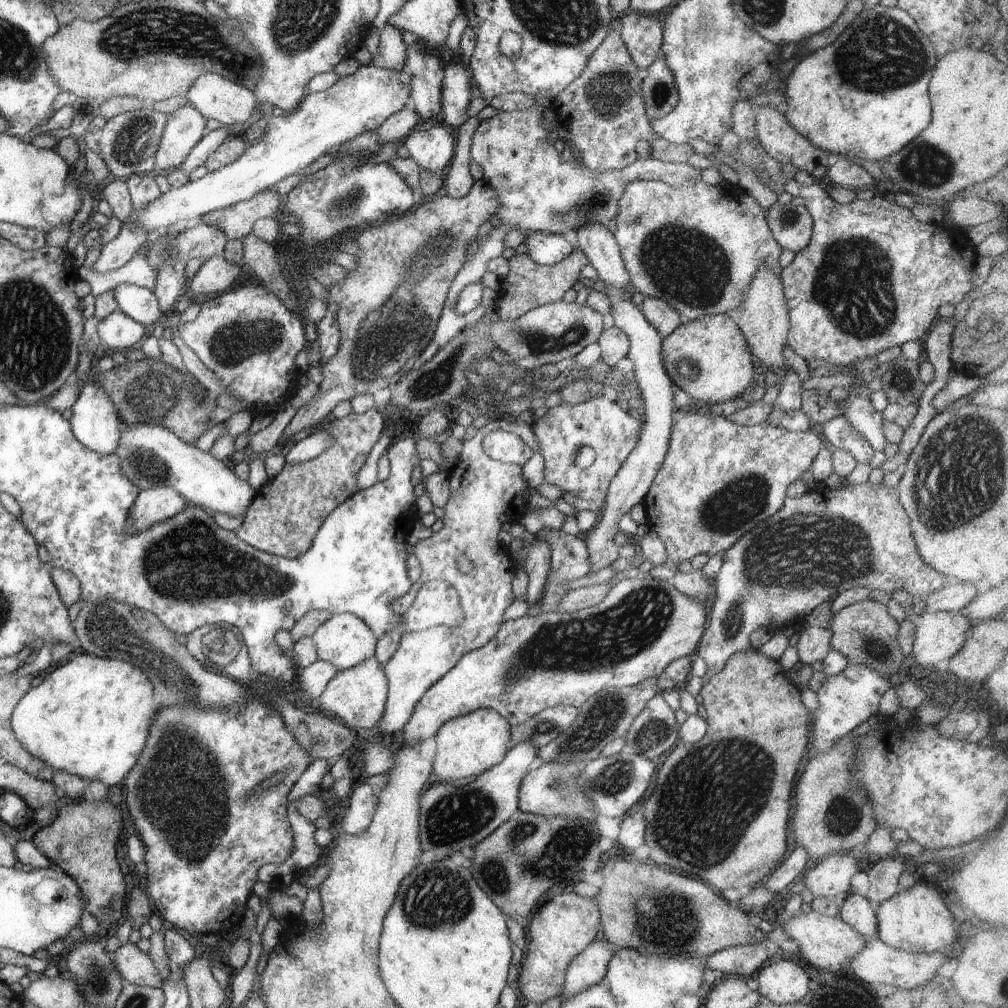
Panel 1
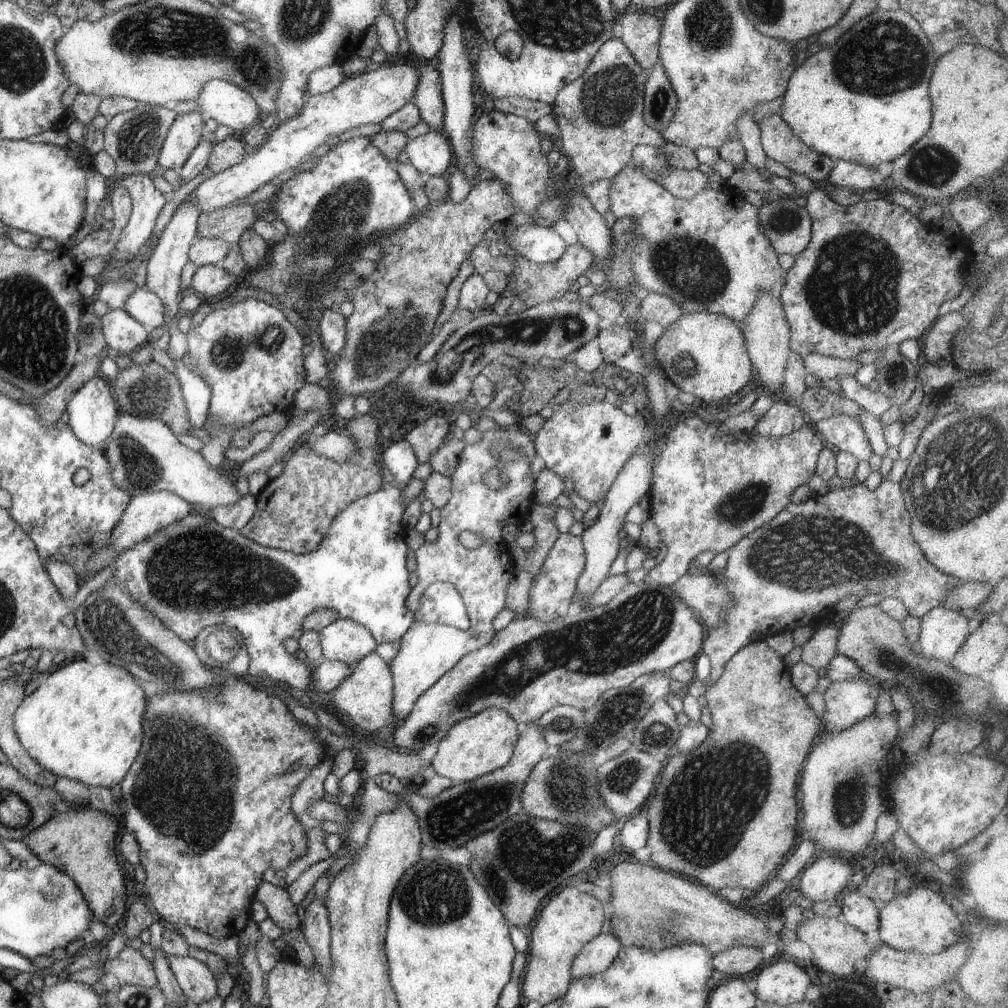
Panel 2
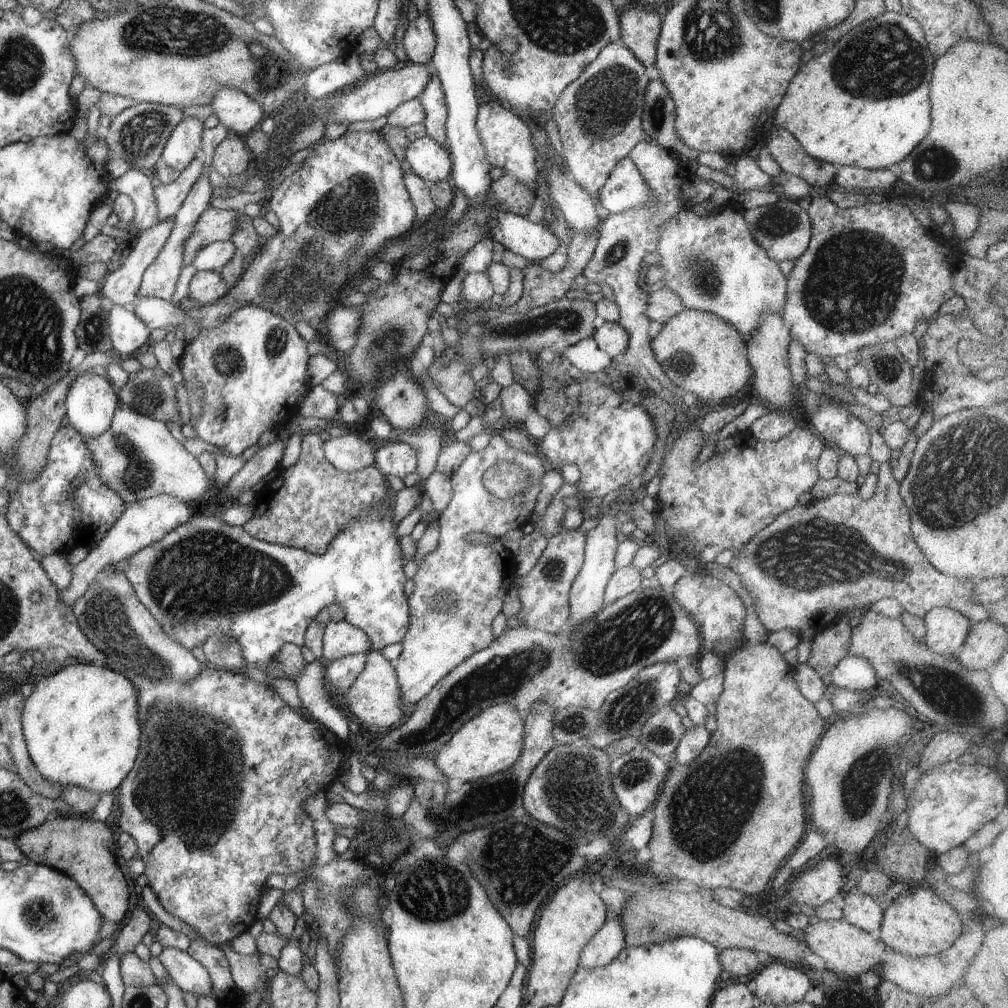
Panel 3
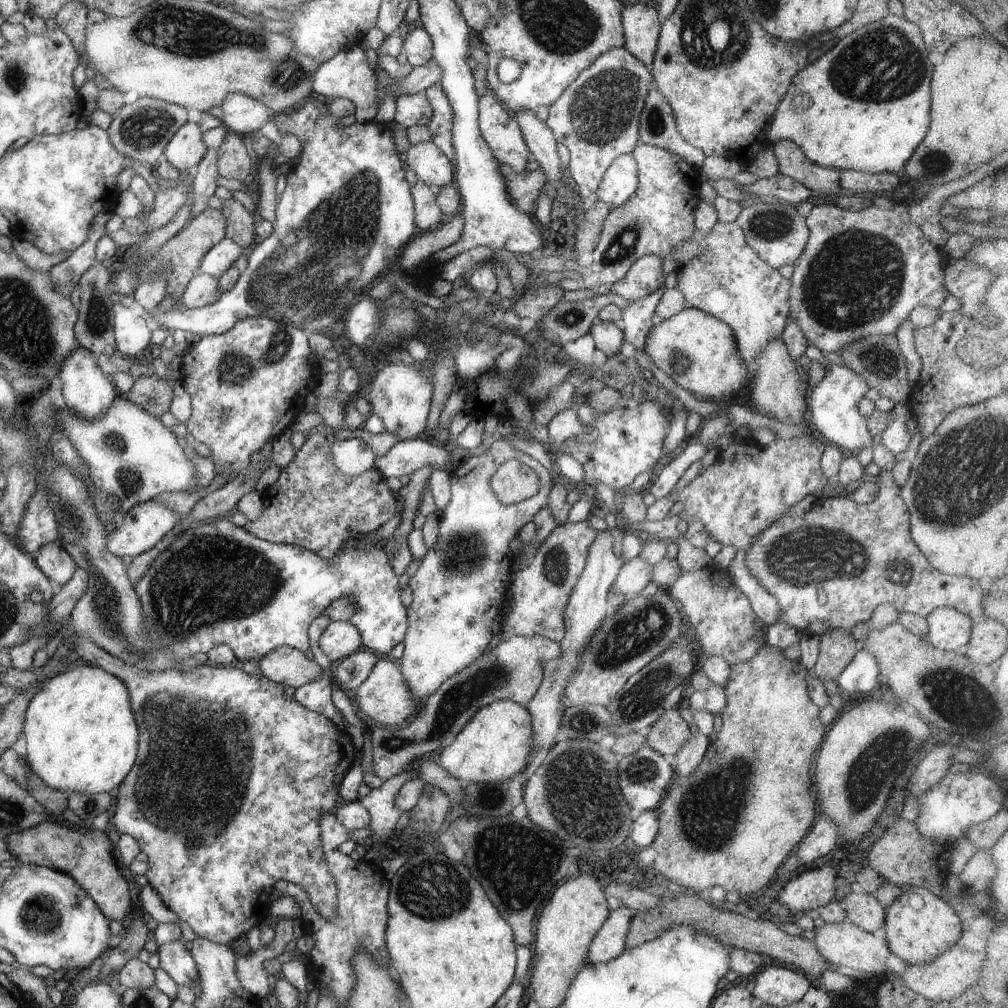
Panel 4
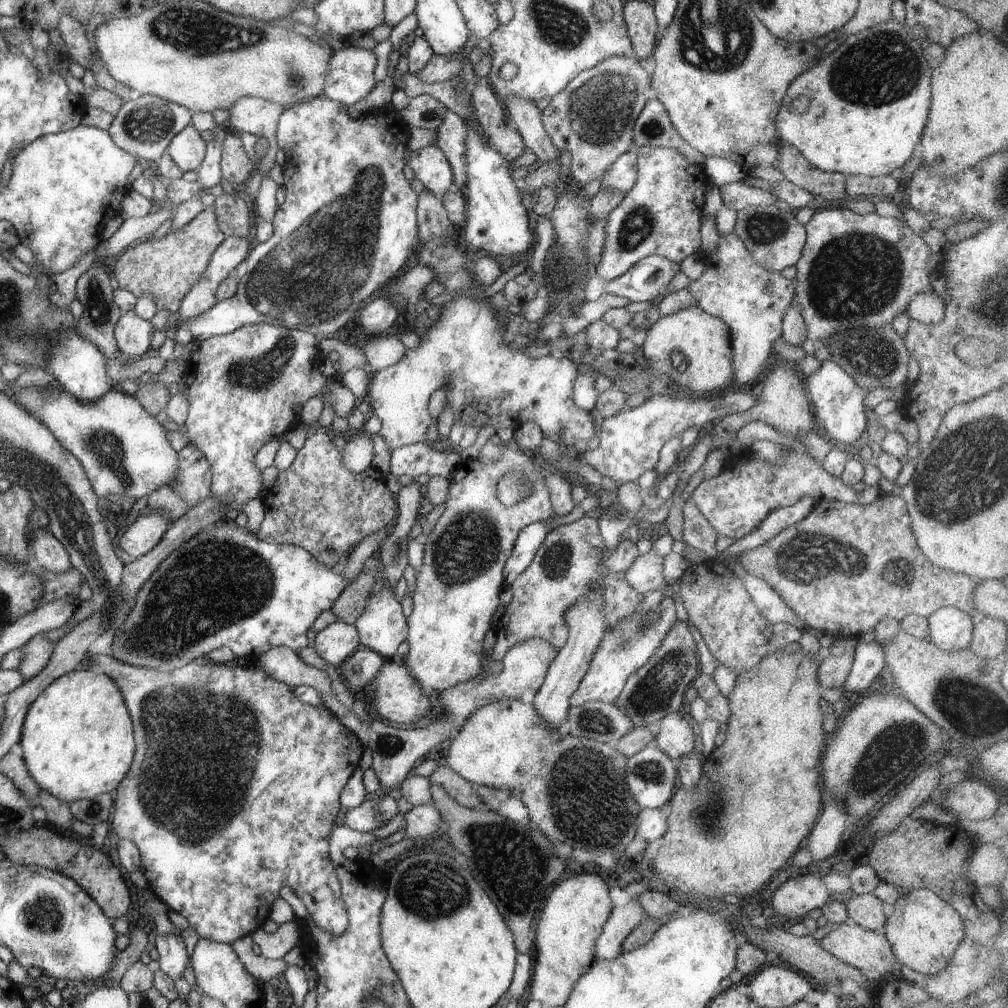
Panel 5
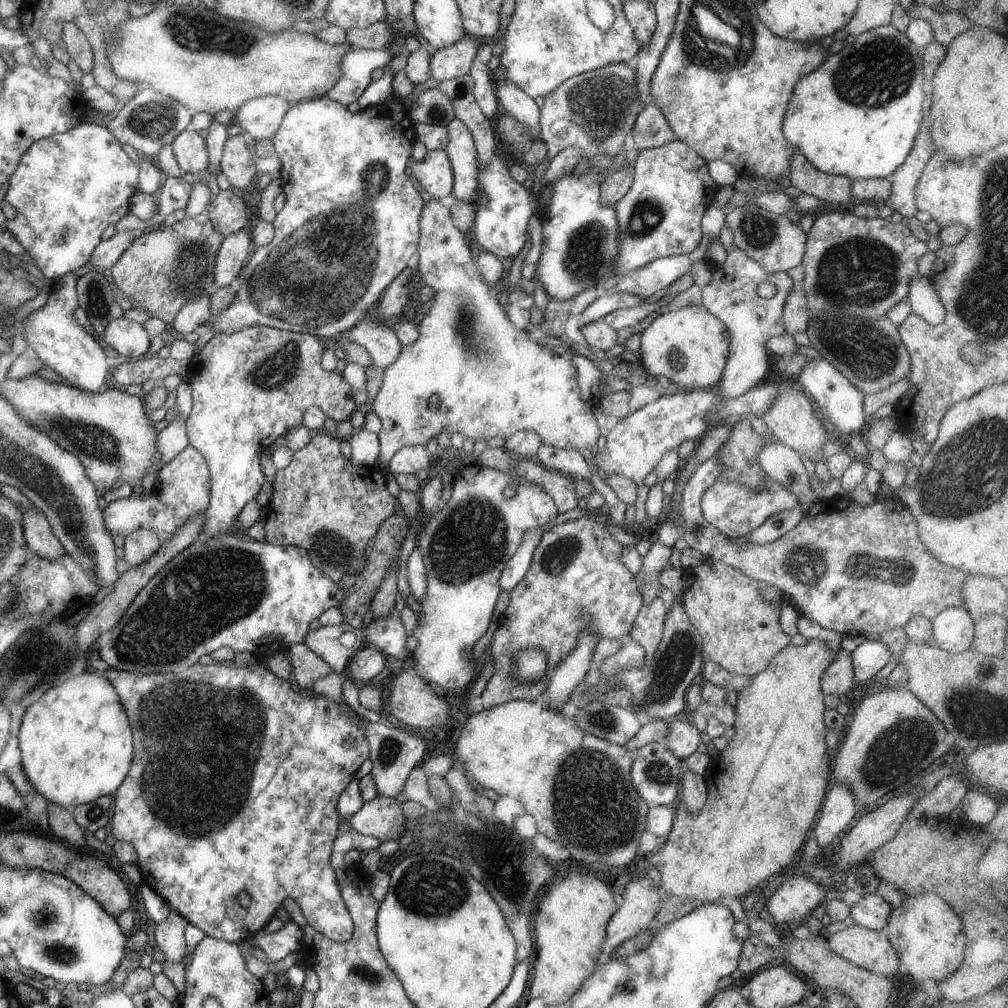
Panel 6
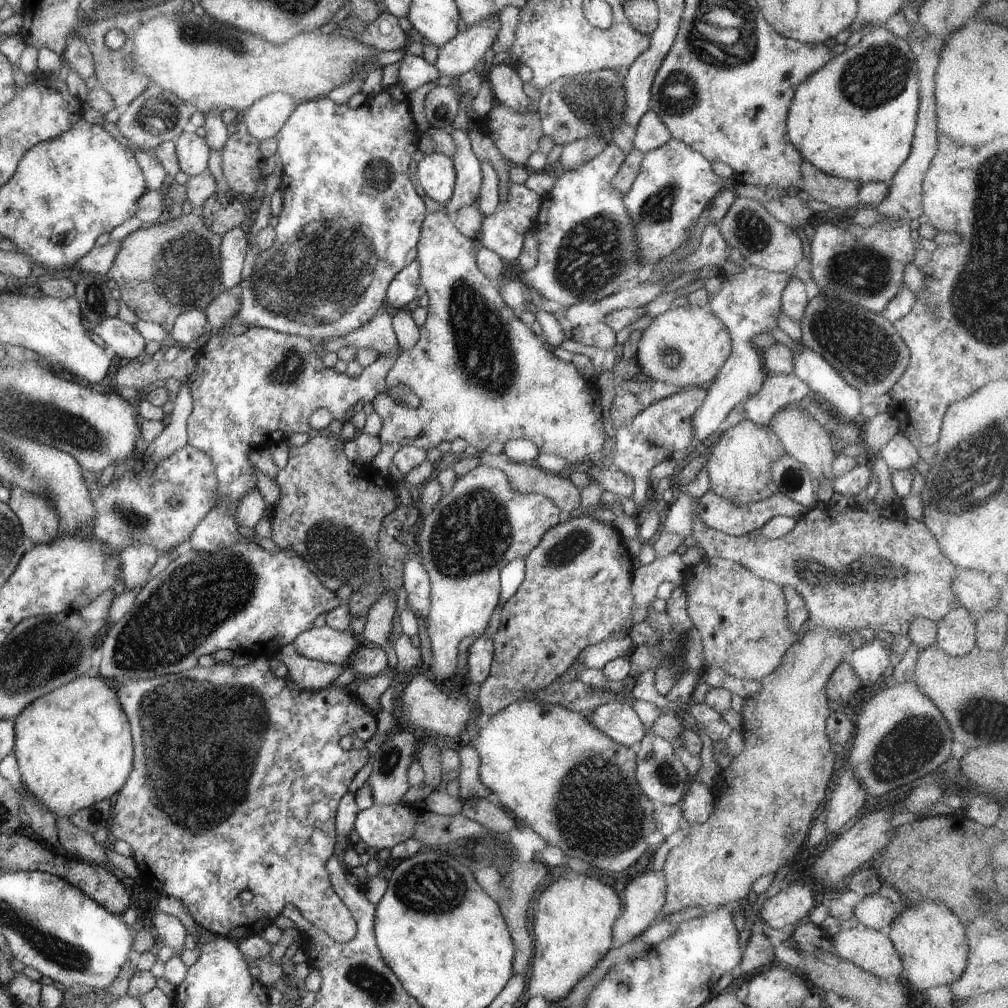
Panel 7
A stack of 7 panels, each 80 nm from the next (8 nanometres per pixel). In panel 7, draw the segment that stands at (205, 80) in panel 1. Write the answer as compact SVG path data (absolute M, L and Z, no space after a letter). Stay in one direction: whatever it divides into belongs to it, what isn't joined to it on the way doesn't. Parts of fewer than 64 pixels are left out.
M275 92L257 100L240 114L249 133L259 141L274 138L297 107L289 94Z

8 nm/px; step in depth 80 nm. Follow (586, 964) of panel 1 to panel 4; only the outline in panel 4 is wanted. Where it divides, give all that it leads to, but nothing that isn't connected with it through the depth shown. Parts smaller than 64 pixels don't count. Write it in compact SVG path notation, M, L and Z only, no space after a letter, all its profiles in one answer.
M619 905L611 909L608 919L596 932L588 948L586 961L588 964L607 963L620 956L625 950L625 939L630 929L630 920L636 911Z

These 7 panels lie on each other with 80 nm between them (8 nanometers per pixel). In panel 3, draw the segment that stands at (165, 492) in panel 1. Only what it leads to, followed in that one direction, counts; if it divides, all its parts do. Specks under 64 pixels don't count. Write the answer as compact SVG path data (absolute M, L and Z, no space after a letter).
M158 495L127 505L115 526L92 548L83 561L72 567L72 580L67 589L61 590L59 599L72 607L88 590L97 572L104 568L104 565L115 565L123 558L128 559L143 548L162 540L168 532L186 523L195 512L195 506L170 495Z

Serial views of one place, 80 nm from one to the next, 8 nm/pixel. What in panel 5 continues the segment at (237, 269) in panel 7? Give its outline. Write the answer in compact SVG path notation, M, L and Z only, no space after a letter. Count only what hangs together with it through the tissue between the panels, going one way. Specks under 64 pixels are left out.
M226 237L212 254L205 277L216 284L222 284L226 278L233 275L236 266L248 256L250 243L250 238Z

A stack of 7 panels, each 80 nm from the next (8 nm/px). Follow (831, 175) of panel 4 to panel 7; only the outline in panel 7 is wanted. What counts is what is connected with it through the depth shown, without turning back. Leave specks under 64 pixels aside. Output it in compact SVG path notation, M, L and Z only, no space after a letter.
M808 161L802 163L801 169L802 190L808 192L814 200L826 202L831 208L842 208L842 210L861 207L858 196L861 182L830 176Z

